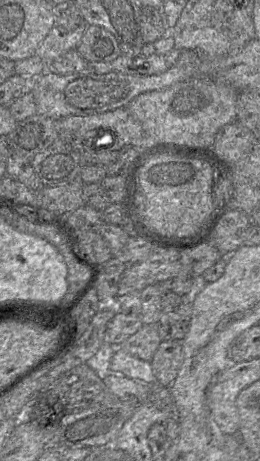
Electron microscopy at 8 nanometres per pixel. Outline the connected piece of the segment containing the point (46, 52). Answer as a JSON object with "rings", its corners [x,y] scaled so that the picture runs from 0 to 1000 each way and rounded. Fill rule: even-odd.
{"rings":[[[327,52],[281,67],[258,67],[250,61],[204,56],[142,104],[135,119],[177,137],[265,108],[292,106],[335,56]]]}

